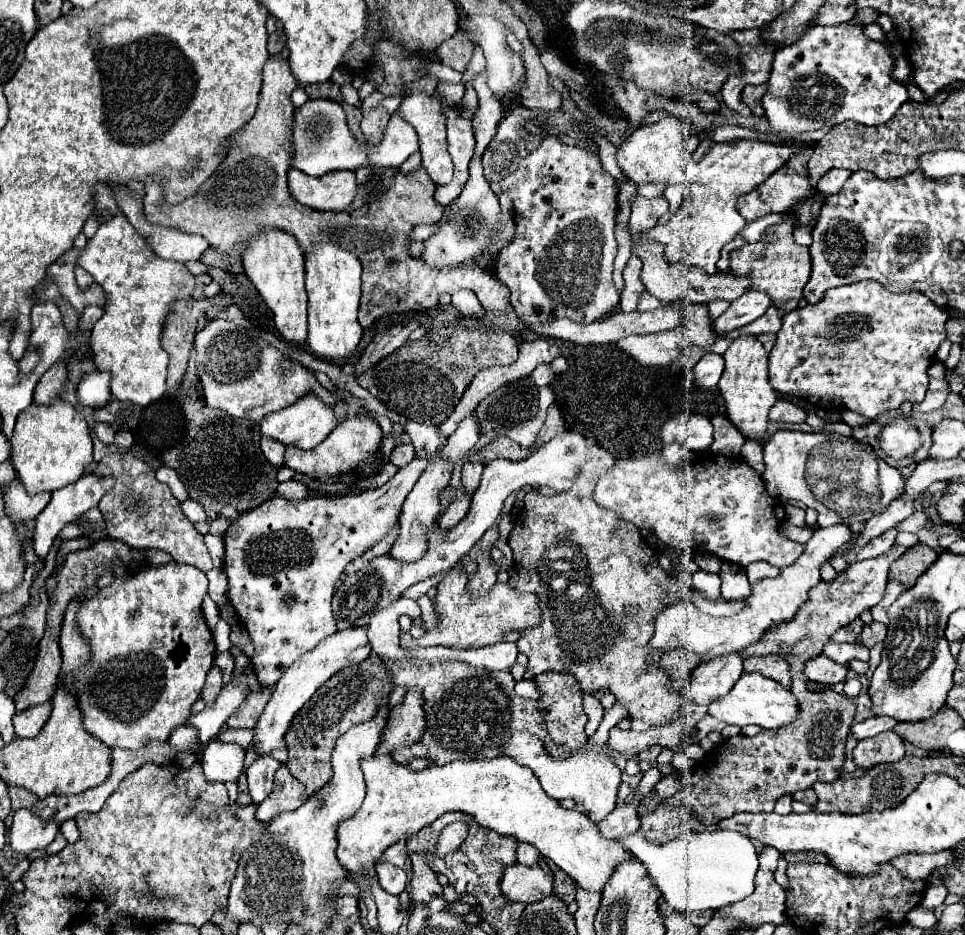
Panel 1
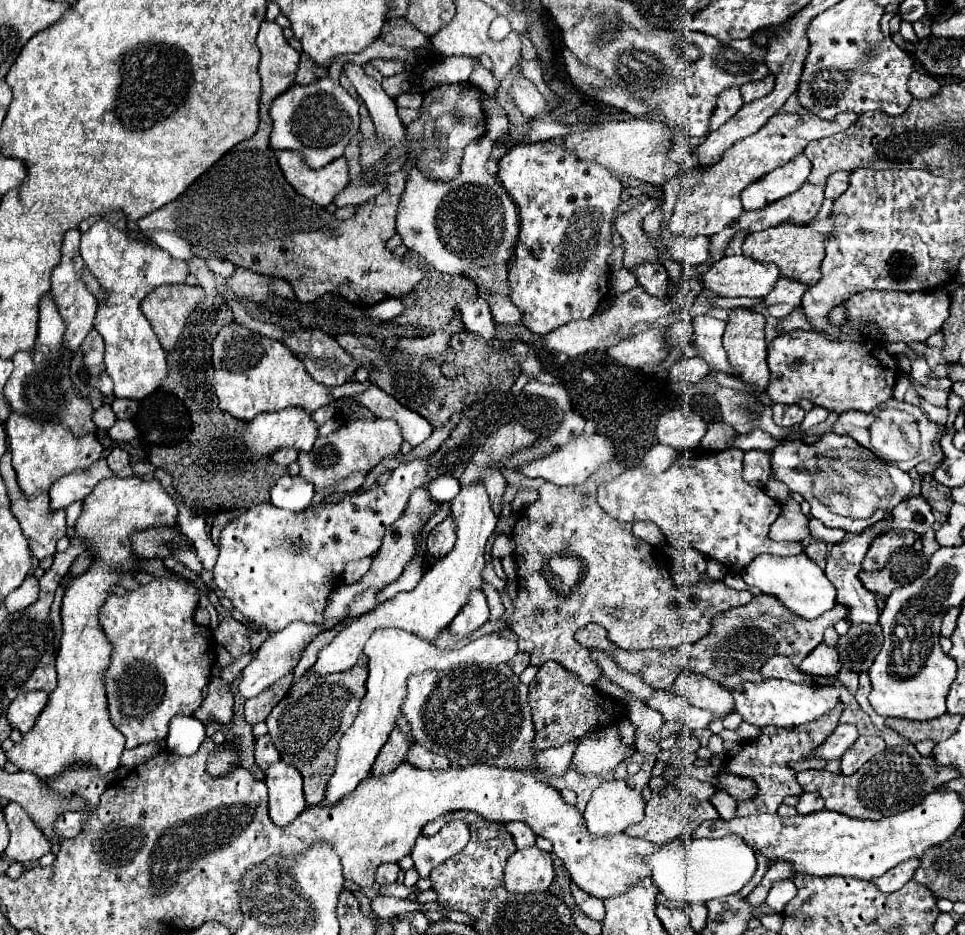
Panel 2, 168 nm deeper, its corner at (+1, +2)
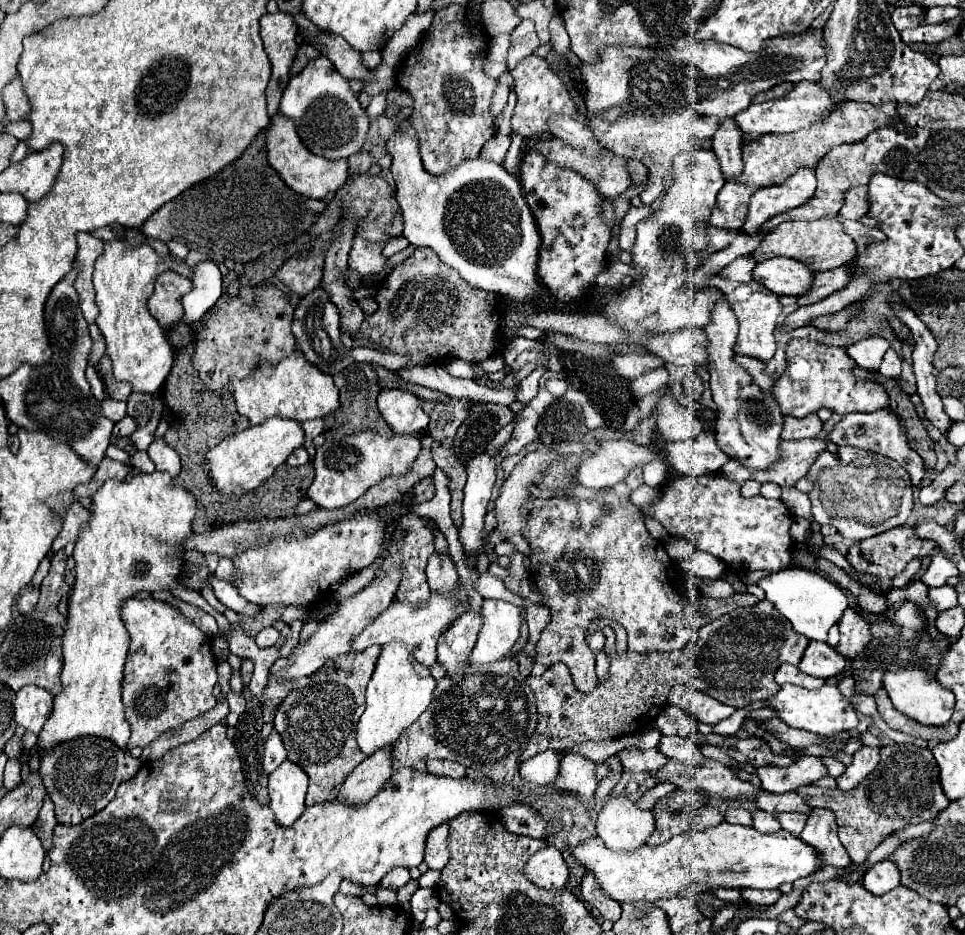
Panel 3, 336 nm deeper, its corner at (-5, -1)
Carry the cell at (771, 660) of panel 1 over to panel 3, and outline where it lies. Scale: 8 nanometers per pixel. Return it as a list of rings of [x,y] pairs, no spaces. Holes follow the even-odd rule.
[[[783,664],[777,674],[775,674],[775,682],[777,684],[797,684],[797,686],[803,686],[807,690],[815,690],[815,688],[821,688],[825,684],[823,678],[817,678],[817,676],[809,676],[805,672],[801,672],[797,666],[793,664]]]

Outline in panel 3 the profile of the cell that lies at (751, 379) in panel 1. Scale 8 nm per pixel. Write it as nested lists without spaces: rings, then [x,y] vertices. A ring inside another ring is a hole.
[[[715,276],[711,280],[711,284],[715,284],[719,290],[723,290],[723,294],[727,294],[733,312],[737,314],[739,320],[739,334],[737,334],[737,342],[735,342],[735,354],[747,354],[759,360],[771,360],[775,354],[775,320],[781,314],[783,306],[779,302],[779,296],[775,292],[769,292],[767,288],[761,288],[761,284],[757,282],[735,284],[733,280],[723,280],[719,276]]]

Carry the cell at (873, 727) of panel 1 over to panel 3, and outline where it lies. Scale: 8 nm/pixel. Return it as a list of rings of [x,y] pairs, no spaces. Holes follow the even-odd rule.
[[[807,756],[795,760],[787,768],[779,768],[779,766],[757,768],[757,774],[763,782],[763,790],[771,794],[785,794],[785,792],[797,792],[799,786],[817,782],[827,774],[827,768],[821,762],[821,758]]]

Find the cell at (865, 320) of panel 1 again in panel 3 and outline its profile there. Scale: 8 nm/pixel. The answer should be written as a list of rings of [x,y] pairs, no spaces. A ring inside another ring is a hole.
[[[795,338],[787,346],[787,368],[783,376],[775,382],[773,394],[781,404],[785,416],[803,418],[821,408],[845,416],[851,412],[875,412],[889,404],[887,392],[875,382],[859,380],[853,376],[855,362],[845,354],[845,350],[835,346],[825,346],[813,340]]]

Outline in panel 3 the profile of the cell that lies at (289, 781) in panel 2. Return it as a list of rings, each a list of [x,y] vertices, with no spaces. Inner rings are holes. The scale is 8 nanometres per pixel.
[[[285,760],[269,774],[269,800],[279,826],[291,826],[303,814],[305,792],[307,776],[291,760]]]

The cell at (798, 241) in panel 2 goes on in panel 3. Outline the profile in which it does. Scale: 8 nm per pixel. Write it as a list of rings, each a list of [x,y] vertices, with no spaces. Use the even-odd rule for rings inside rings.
[[[821,218],[821,220],[813,220],[813,222],[805,222],[805,220],[797,220],[797,222],[781,222],[777,224],[771,232],[765,234],[761,246],[753,252],[753,258],[757,262],[763,262],[767,258],[775,258],[775,256],[789,256],[801,262],[807,262],[815,272],[823,272],[823,270],[833,270],[837,266],[843,266],[847,262],[851,262],[857,254],[857,244],[855,240],[843,230],[843,224],[837,218]]]

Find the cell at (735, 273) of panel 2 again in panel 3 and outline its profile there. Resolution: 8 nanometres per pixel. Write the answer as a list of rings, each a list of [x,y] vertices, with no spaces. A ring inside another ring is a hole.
[[[771,258],[753,268],[753,280],[779,296],[803,296],[815,272],[793,258]]]

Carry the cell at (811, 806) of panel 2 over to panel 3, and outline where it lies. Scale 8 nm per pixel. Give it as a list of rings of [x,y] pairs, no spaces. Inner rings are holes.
[[[813,810],[799,838],[815,848],[819,866],[847,868],[851,864],[851,858],[845,854],[845,848],[837,838],[835,816],[829,810]]]

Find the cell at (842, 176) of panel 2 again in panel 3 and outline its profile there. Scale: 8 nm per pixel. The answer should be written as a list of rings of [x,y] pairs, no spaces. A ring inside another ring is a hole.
[[[859,186],[859,188],[851,188],[845,194],[845,204],[839,210],[841,218],[849,218],[849,220],[859,220],[867,214],[869,210],[869,196],[867,196],[867,186]]]

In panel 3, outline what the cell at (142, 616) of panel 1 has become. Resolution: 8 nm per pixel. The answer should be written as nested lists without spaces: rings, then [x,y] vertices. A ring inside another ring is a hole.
[[[129,598],[123,604],[121,616],[131,634],[123,670],[123,704],[127,722],[131,724],[127,746],[145,748],[163,732],[205,714],[217,704],[213,696],[213,686],[217,684],[215,656],[209,636],[167,602]]]

